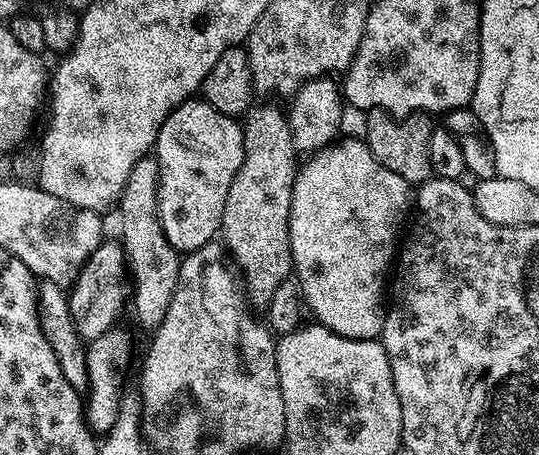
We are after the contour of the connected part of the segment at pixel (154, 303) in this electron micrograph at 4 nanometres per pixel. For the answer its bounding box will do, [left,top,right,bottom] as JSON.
[116,156,182,330]

